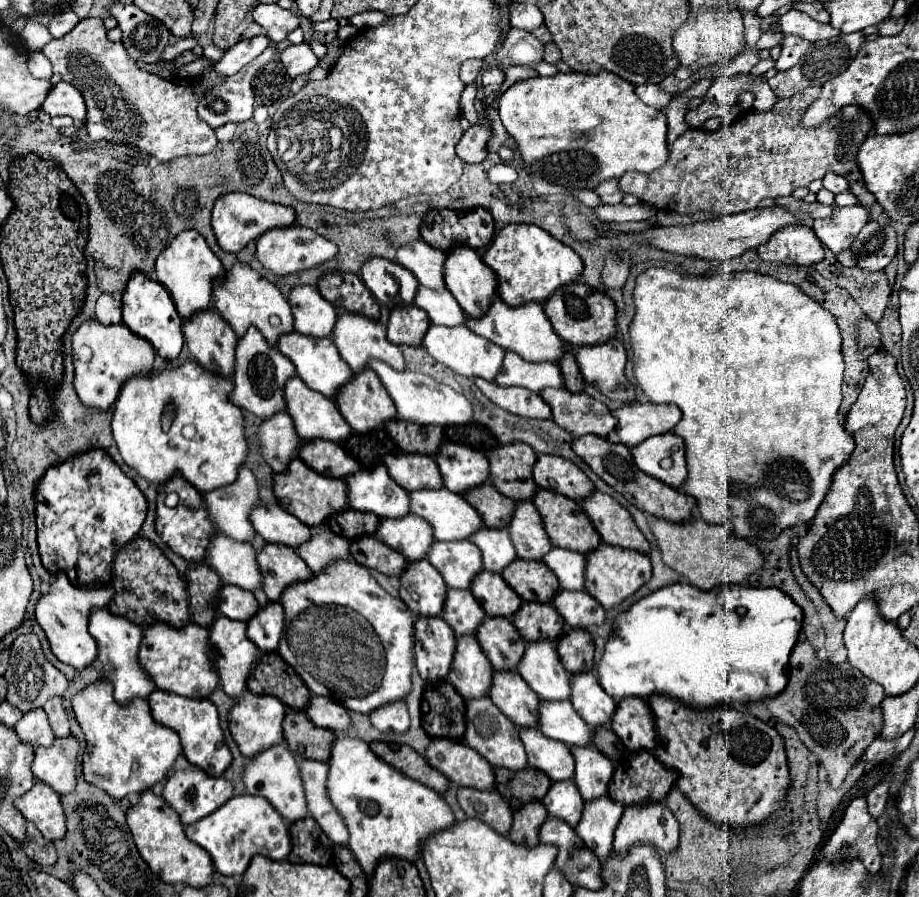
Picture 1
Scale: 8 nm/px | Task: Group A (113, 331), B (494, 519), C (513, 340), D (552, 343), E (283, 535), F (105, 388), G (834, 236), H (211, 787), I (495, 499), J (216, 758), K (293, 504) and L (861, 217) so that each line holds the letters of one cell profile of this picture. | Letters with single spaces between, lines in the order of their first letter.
A F
B I
C D
E
G L
H
J
K

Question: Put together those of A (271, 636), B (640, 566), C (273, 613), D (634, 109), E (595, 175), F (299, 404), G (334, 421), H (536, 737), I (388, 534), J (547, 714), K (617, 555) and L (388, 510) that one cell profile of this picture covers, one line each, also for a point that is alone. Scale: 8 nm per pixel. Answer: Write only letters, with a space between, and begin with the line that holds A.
A C
B K
D E
F G
H
I
J
L

